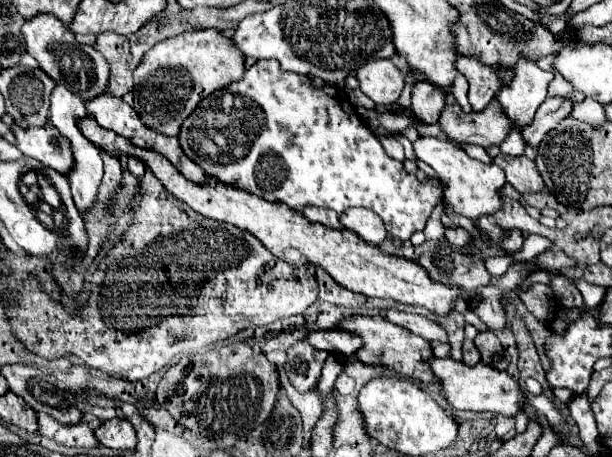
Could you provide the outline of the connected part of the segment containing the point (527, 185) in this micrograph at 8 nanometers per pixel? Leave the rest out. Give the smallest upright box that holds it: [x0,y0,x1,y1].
[493,154,545,194]

